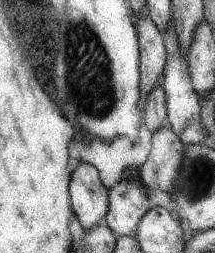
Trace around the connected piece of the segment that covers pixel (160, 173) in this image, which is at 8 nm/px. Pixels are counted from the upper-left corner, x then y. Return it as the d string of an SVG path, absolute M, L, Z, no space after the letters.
M165 124L162 129L154 131L148 159L136 178L152 189L160 189L164 193L174 193L176 181L182 173L184 163L184 145L178 140L174 131Z

